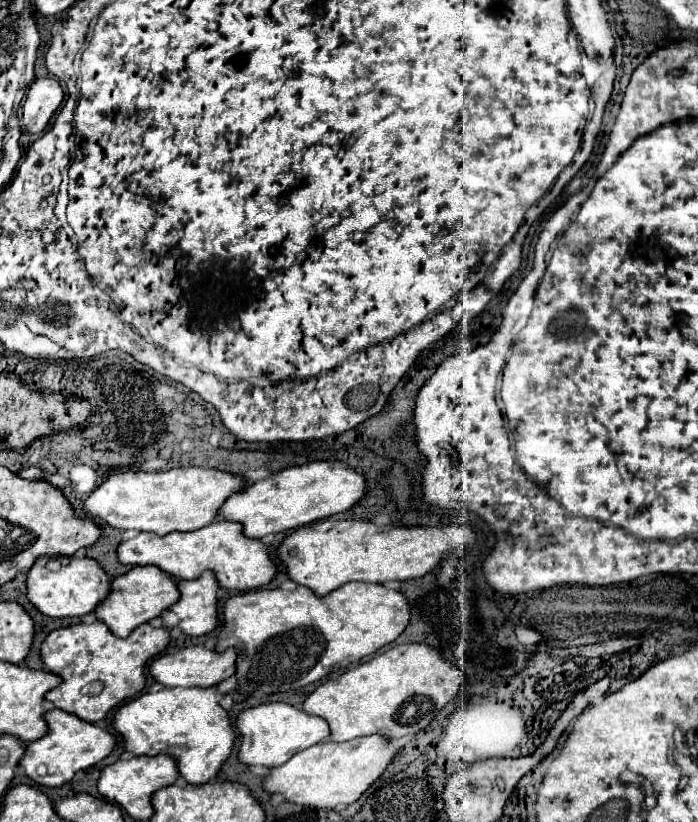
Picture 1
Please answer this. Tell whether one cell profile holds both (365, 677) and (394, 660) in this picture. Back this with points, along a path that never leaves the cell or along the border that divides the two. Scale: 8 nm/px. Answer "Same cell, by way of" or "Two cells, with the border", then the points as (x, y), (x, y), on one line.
Same cell, by way of (379, 667)

